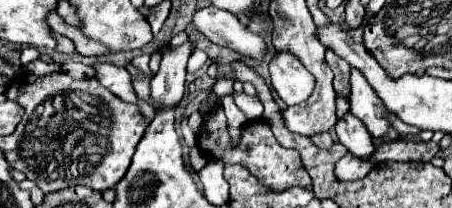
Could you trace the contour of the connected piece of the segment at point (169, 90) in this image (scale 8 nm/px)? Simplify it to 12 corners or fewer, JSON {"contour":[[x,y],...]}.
{"contour":[[186,39],[162,55],[150,83],[154,103],[174,107],[186,91]]}

